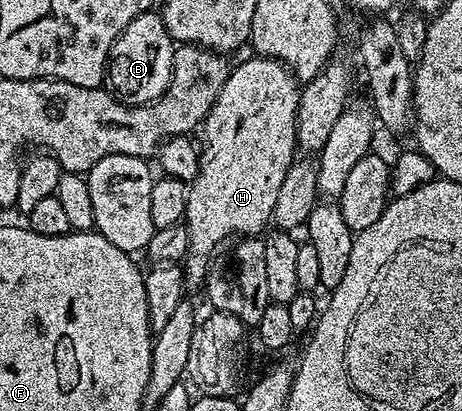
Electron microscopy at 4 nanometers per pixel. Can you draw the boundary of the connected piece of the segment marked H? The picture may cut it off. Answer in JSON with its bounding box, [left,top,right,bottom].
[183,58,301,288]

